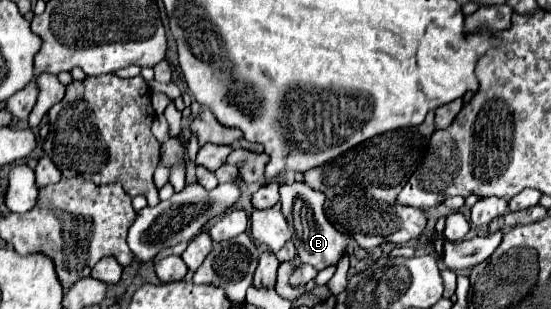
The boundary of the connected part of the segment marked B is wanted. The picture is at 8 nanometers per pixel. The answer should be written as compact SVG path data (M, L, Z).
M288 183L280 187L280 203L282 203L282 213L290 225L292 231L292 243L296 245L298 259L304 265L312 265L316 271L322 271L330 265L336 265L340 257L346 253L346 237L338 233L330 221L324 215L324 205L326 197L320 191L310 189L304 183Z

